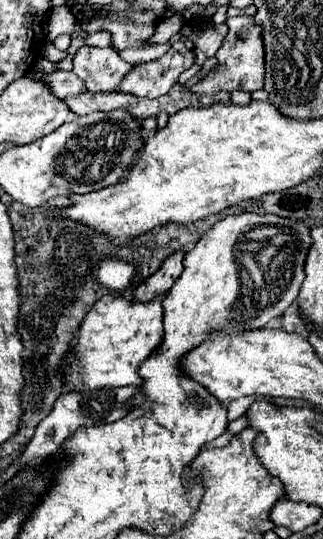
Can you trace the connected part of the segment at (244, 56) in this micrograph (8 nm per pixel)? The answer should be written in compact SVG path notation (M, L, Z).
M236 16L226 20L230 32L224 38L222 48L218 50L218 68L216 72L208 74L204 80L194 84L190 92L194 94L214 94L214 92L234 92L234 90L244 90L244 92L254 92L260 90L264 84L264 44L262 44L262 32L254 24L252 16Z

